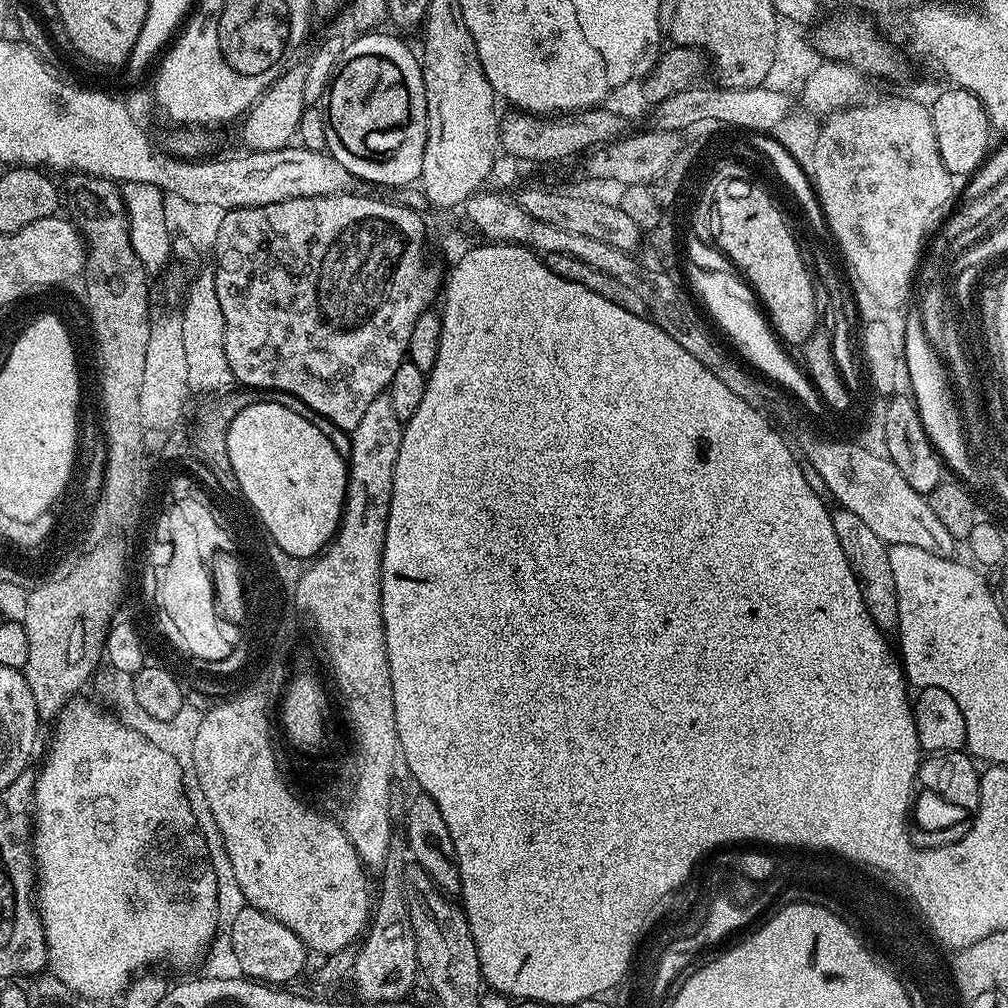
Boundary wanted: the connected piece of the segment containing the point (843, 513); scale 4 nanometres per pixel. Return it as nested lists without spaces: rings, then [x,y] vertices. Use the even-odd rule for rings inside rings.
[[[839,507],[832,512],[832,521],[838,544],[850,563],[851,572],[859,584],[859,593],[866,603],[871,620],[886,634],[891,633],[890,630],[895,631],[898,614],[897,588],[894,586],[894,574],[891,573],[887,544],[853,511]]]

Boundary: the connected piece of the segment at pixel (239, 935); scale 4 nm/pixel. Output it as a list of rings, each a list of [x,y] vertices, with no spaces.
[[[247,906],[238,914],[230,925],[233,950],[241,963],[245,977],[269,986],[288,986],[296,975],[304,972],[304,963],[309,954],[309,948],[294,934],[294,930],[282,926],[274,918],[270,918],[262,910]]]

